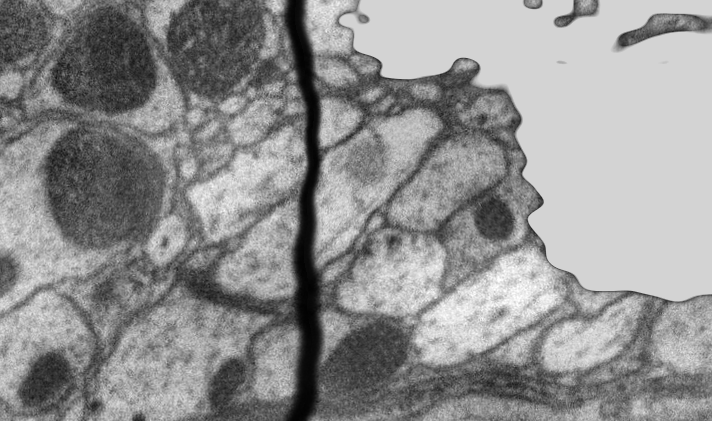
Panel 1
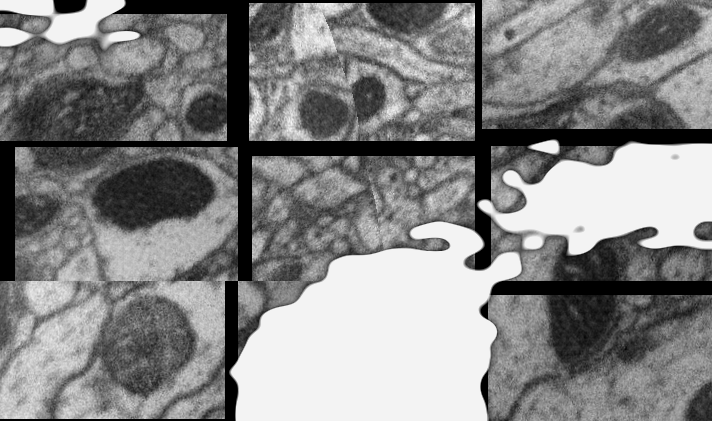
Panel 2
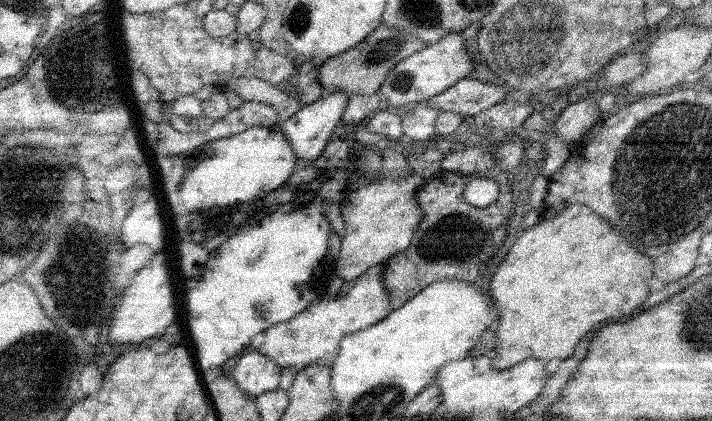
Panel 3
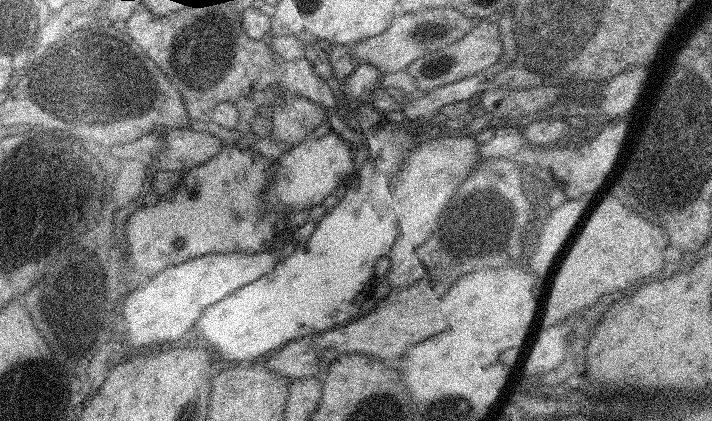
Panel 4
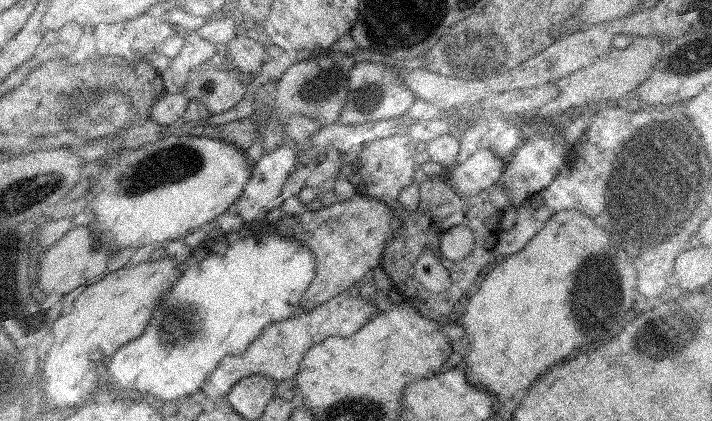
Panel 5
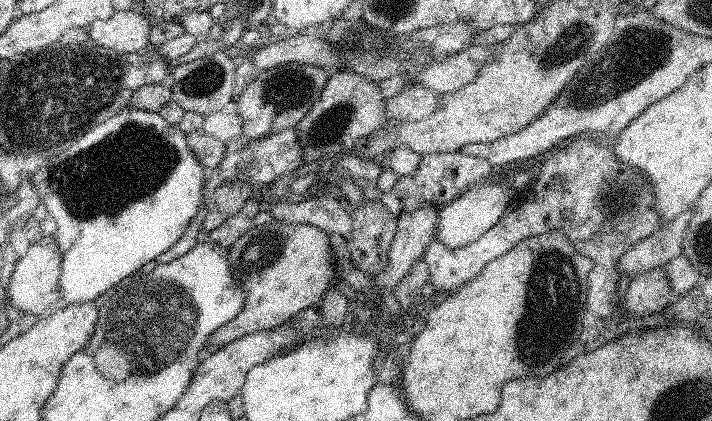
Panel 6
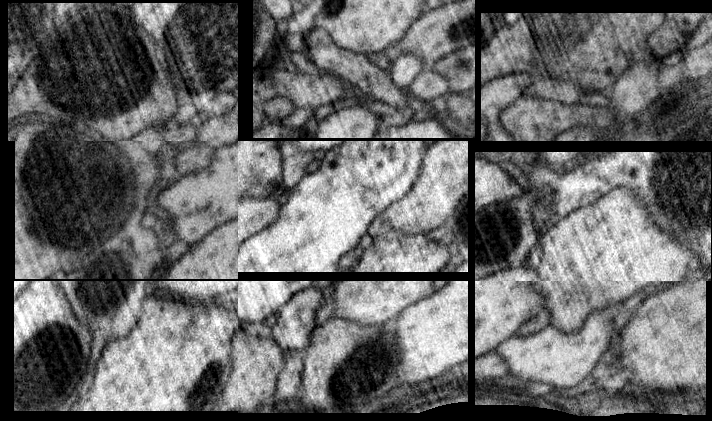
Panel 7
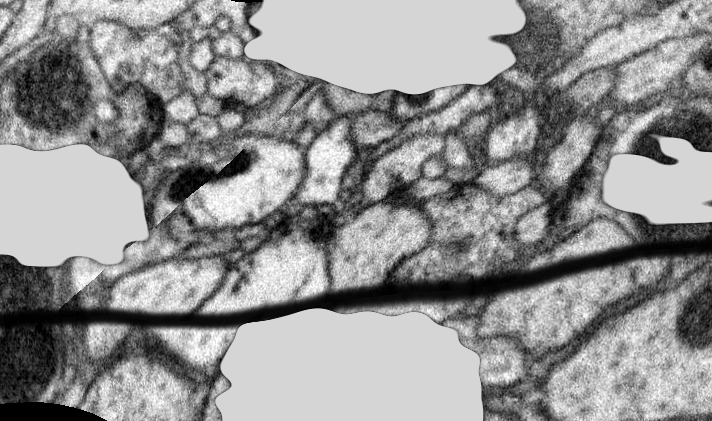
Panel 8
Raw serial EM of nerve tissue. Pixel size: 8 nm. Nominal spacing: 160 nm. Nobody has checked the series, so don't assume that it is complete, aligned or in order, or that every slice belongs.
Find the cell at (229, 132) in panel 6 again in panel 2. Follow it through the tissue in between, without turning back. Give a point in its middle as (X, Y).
(287, 172)

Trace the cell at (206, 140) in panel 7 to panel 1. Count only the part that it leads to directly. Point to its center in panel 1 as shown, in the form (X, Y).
(261, 116)

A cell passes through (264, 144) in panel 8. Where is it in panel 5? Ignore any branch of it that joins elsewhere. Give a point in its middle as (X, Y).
(144, 199)

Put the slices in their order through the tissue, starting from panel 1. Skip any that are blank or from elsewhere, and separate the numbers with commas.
1, 7, 4, 3, 8, 5, 2, 6

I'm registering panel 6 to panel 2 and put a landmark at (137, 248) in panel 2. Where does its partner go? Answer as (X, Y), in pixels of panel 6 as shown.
(120, 227)

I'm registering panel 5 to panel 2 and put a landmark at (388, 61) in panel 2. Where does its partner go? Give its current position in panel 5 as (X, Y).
(375, 75)

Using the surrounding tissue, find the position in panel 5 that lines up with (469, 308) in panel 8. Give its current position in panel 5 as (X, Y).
(478, 350)

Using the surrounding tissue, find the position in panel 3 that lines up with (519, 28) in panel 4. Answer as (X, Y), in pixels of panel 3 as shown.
(504, 33)

